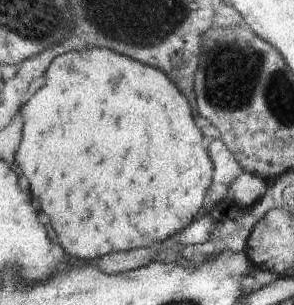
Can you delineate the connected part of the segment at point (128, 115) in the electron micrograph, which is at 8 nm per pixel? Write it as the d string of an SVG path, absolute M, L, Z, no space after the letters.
M90 48L90 50L74 50L64 56L58 56L54 64L48 68L45 78L48 78L46 84L31 96L28 104L19 112L24 116L22 128L24 138L21 140L22 144L16 154L16 160L24 170L24 174L28 176L34 196L42 200L42 210L50 216L52 226L58 232L58 242L64 246L64 250L70 256L92 260L102 258L110 252L120 252L120 250L126 252L132 248L150 246L154 242L160 243L160 240L165 241L176 236L176 232L181 232L180 228L192 222L196 212L204 208L202 202L210 186L212 164L207 150L202 148L203 136L194 126L186 98L180 92L176 92L176 86L166 78L164 72L106 48Z

